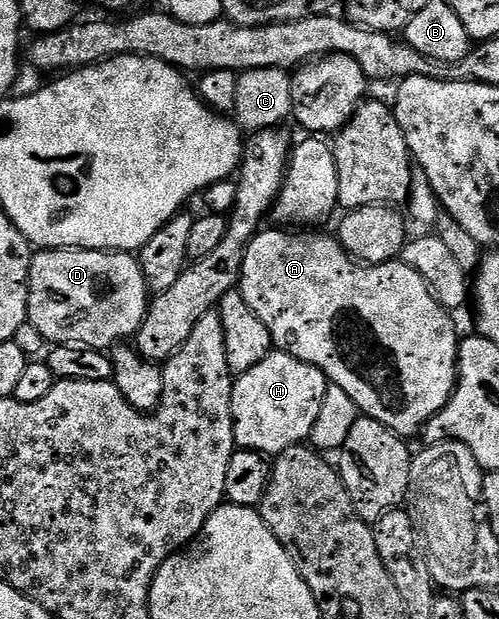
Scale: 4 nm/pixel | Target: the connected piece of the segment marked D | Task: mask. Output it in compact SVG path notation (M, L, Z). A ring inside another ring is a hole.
M44 250L31 259L27 281L27 317L45 336L48 343L80 342L107 352L134 339L143 327L149 305L147 281L139 267L139 259L131 252L110 250Z

